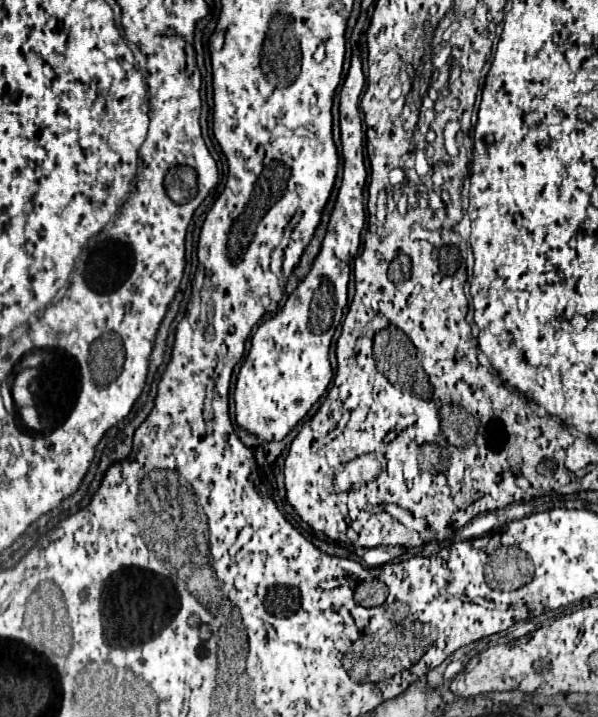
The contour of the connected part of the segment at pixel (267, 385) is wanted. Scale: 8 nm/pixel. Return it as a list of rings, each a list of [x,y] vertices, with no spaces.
[[[345,81],[339,99],[341,147],[343,147],[343,181],[331,213],[327,235],[309,275],[289,295],[285,307],[271,319],[263,321],[251,339],[251,351],[245,357],[235,385],[235,421],[247,433],[265,441],[283,441],[307,411],[323,397],[331,383],[333,369],[329,347],[335,329],[341,323],[347,305],[347,283],[351,263],[361,245],[366,224],[364,188],[368,172],[363,149],[365,133],[359,115],[359,97],[365,81]]]

